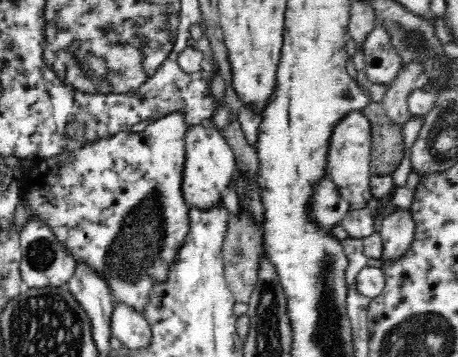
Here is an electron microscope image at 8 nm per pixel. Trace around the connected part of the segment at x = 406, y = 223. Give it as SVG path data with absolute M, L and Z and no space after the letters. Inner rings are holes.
M396 210L384 216L379 233L384 243L384 256L381 260L394 261L401 258L415 238L412 210Z

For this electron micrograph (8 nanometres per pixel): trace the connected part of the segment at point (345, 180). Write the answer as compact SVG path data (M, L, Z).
M362 111L349 112L334 127L327 156L326 174L336 183L338 193L350 204L351 210L366 210L372 195L371 144L369 122Z

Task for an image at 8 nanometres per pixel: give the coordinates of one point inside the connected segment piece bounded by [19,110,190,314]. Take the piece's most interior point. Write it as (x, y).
(116, 204)

